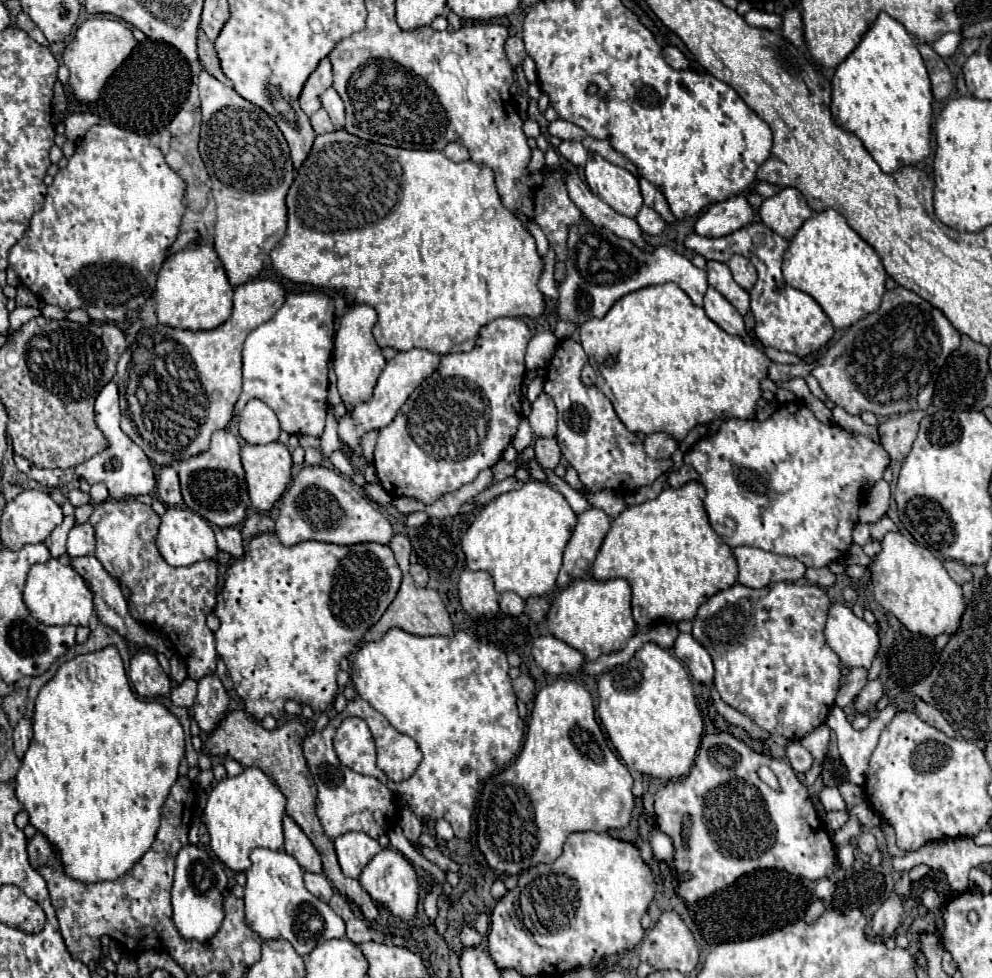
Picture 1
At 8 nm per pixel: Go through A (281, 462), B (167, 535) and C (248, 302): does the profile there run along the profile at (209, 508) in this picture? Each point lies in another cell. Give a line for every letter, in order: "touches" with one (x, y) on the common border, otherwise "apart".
A: touches (245, 479)
B: touches (199, 515)
C: touches (208, 447)

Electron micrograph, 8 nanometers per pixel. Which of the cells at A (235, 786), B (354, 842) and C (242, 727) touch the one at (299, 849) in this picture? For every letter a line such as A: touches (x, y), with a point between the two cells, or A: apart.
A: touches (283, 833)
B: apart
C: touches (308, 838)

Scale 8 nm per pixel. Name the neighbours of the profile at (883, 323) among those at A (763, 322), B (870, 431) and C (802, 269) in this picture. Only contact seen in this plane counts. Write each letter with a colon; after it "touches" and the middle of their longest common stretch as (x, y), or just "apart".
A: touches (825, 348)
B: touches (846, 411)
C: touches (867, 314)

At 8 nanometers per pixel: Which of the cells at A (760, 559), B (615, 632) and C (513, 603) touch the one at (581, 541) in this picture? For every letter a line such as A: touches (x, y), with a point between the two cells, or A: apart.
A: apart
B: touches (573, 581)
C: apart

